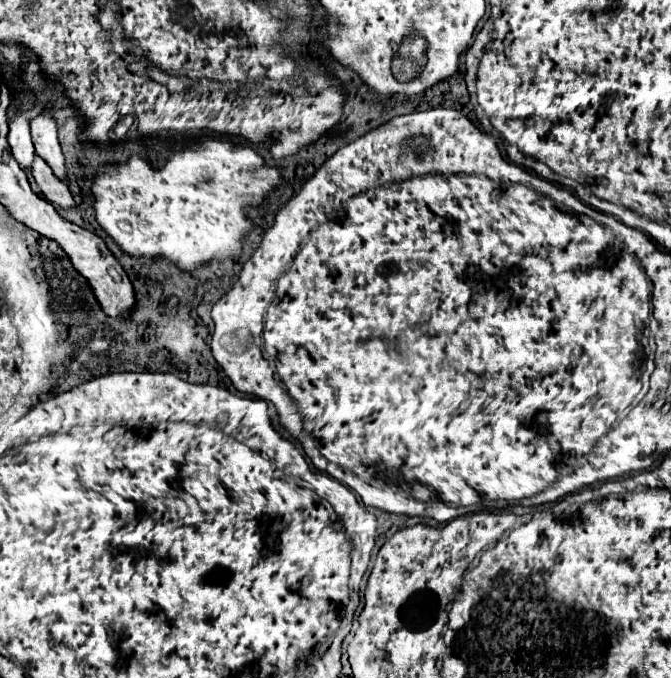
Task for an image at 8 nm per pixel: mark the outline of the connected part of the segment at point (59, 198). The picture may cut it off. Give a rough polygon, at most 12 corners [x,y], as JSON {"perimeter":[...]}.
{"perimeter":[[35,157],[31,173],[41,195],[57,207],[71,207],[69,187],[43,159]]}

